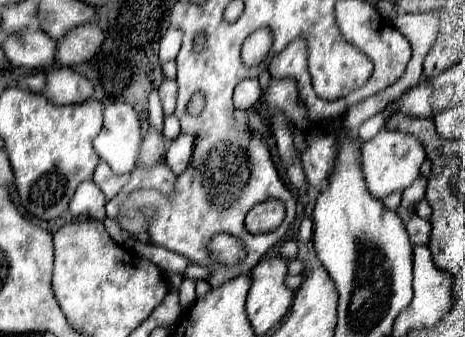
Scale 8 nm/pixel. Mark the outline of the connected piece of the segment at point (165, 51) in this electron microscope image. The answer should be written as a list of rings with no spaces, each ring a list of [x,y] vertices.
[[[169,28],[164,32],[160,40],[158,54],[161,64],[167,60],[175,59],[180,50],[182,38],[183,32],[177,28]]]

